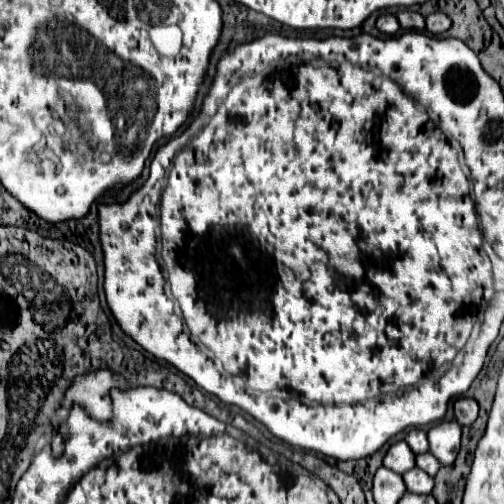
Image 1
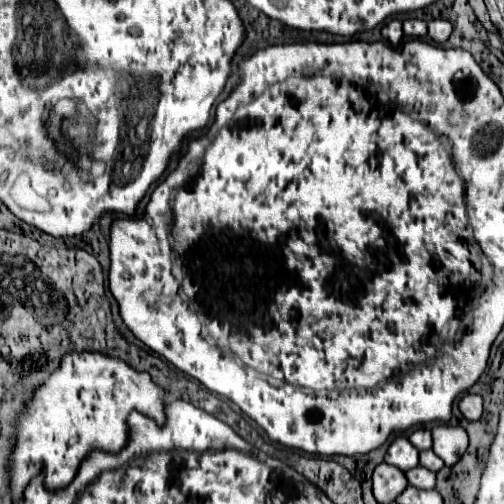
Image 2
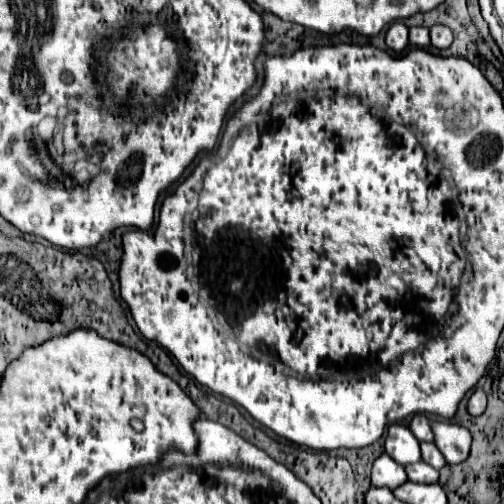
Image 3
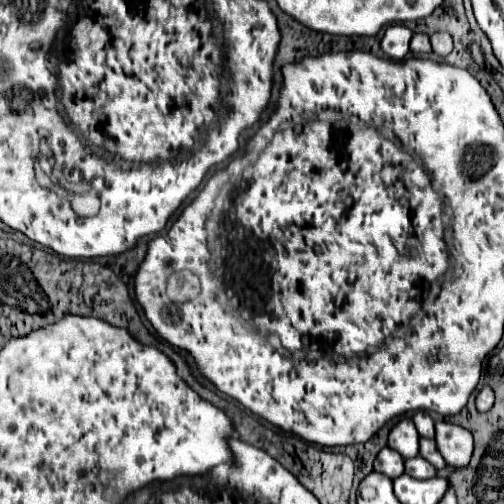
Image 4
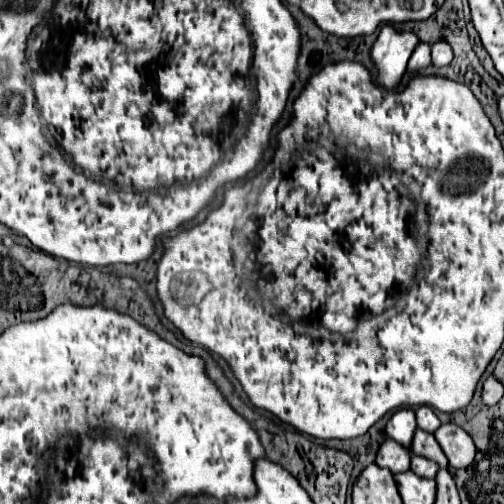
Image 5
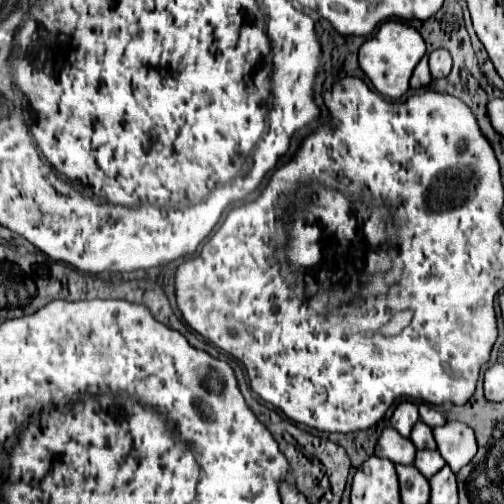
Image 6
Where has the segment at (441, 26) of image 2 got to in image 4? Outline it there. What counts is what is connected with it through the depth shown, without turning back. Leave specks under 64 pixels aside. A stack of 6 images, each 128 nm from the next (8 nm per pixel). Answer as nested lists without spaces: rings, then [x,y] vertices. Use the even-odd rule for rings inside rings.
[[[436,32],[430,36],[432,42],[432,52],[436,56],[448,56],[452,52],[452,38],[446,32]]]

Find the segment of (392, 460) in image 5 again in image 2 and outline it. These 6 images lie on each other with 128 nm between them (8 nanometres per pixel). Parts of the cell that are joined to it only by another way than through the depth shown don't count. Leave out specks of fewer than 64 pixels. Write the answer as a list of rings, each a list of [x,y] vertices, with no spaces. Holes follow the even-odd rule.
[[[382,462],[374,470],[372,486],[374,486],[374,498],[378,502],[392,502],[408,486],[408,480],[400,468]]]

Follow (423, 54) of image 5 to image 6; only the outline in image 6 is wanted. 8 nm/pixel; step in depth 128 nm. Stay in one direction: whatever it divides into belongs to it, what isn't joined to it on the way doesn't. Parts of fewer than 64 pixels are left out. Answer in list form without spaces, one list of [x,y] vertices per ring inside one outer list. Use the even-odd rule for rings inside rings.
[[[424,56],[424,60],[420,60],[420,64],[414,68],[410,86],[412,86],[412,90],[422,90],[430,82],[432,82],[432,76],[430,76],[430,70],[428,70],[428,56]]]

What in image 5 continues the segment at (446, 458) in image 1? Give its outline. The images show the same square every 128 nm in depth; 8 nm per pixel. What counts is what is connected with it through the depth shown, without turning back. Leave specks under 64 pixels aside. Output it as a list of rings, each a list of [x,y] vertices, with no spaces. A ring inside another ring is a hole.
[[[442,424],[434,436],[452,468],[468,468],[472,464],[476,446],[466,430],[456,424]]]

